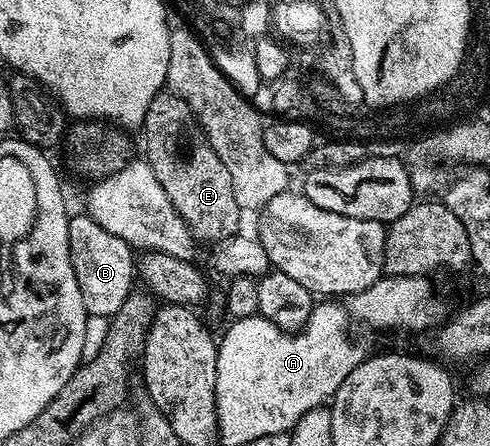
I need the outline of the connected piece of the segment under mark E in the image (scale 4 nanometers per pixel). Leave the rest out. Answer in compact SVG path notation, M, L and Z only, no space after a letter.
M158 95L158 103L152 101L154 107L148 105L148 113L140 128L141 134L146 134L144 159L150 164L152 173L156 173L156 181L164 185L164 193L168 193L168 201L172 201L176 213L184 217L199 240L227 239L240 231L240 210L232 193L231 176L216 155L216 149L206 139L192 109L188 104L182 107L184 100L178 103L180 98L173 95L170 99L161 99Z

